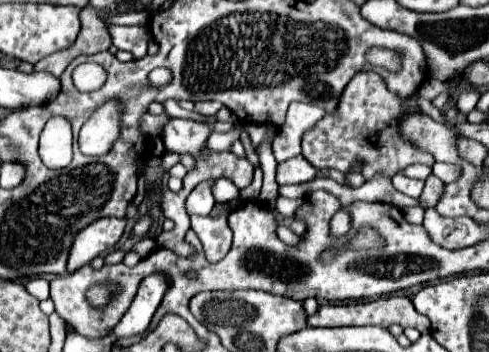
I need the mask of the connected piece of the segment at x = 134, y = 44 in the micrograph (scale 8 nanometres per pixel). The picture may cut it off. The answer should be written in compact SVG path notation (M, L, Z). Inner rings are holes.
M111 25L109 35L117 49L133 53L135 59L141 59L141 55L147 55L147 43L151 39L151 33L145 25L139 25L139 27Z

